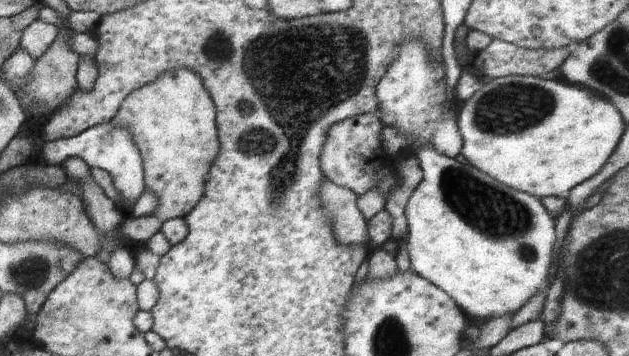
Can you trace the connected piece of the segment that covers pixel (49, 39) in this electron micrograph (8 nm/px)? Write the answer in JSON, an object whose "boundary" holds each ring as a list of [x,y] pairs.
{"boundary":[[[36,18],[24,29],[19,46],[36,60],[50,48],[50,45],[56,40],[58,31],[58,26]]]}

